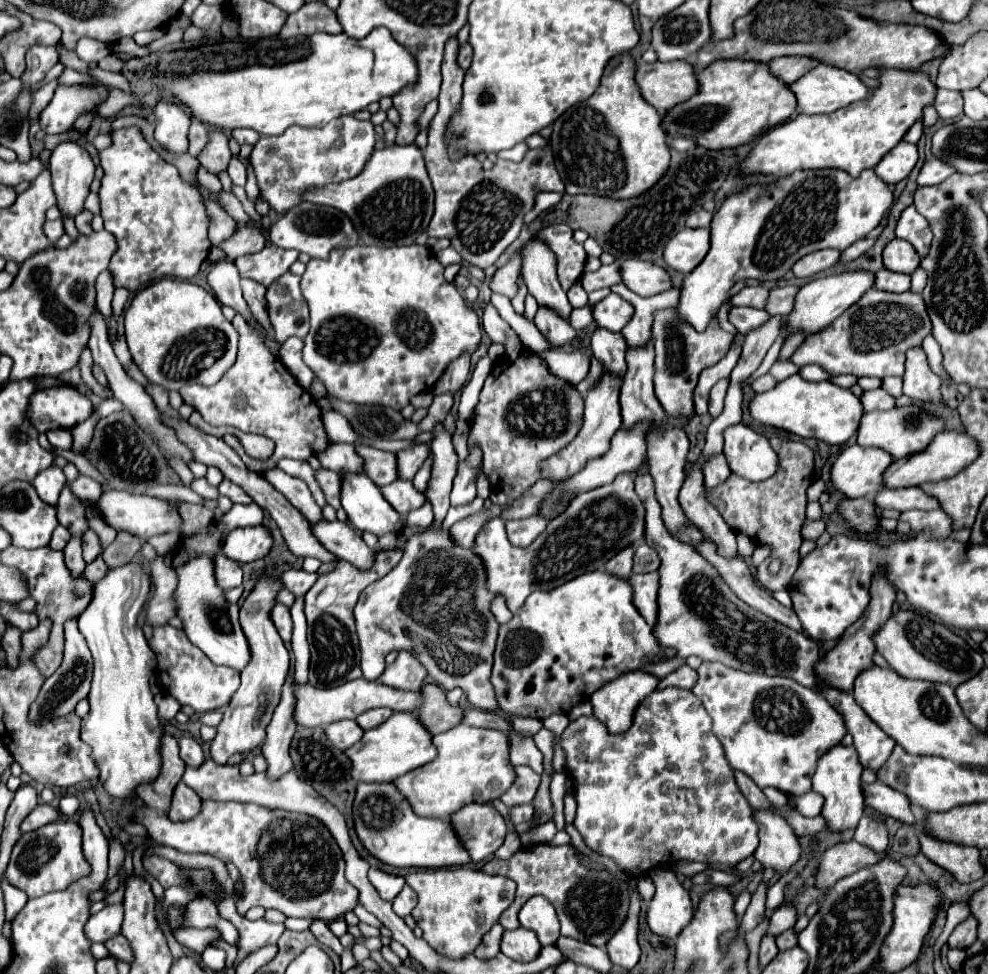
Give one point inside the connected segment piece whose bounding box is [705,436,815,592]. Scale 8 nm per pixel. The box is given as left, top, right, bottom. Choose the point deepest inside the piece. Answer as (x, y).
(776, 512)

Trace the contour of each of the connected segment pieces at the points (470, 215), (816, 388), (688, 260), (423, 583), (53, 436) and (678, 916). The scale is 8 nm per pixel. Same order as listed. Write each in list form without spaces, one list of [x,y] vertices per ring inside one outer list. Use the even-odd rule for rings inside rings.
[[[449,38],[443,54],[443,84],[439,94],[439,112],[429,124],[429,144],[423,152],[429,178],[435,188],[435,214],[427,228],[427,236],[449,238],[451,246],[461,254],[463,260],[479,268],[493,266],[503,250],[519,236],[523,216],[533,208],[537,192],[559,192],[563,194],[563,180],[555,168],[551,148],[529,150],[521,162],[497,160],[493,170],[483,170],[475,156],[465,160],[449,160],[445,152],[445,126],[457,104],[461,102],[461,84],[465,70],[457,64],[459,40]]]
[[[791,376],[763,394],[755,394],[749,402],[751,418],[763,426],[773,426],[797,434],[801,438],[815,438],[827,444],[843,444],[857,432],[863,408],[851,390],[839,388],[831,382],[807,382],[801,376]]]
[[[685,228],[663,250],[663,260],[669,268],[689,274],[695,270],[705,254],[709,252],[709,230],[707,228]]]
[[[437,424],[433,434],[431,452],[435,460],[425,496],[433,504],[435,526],[421,536],[413,536],[413,540],[405,544],[401,564],[361,592],[355,606],[357,632],[361,642],[361,670],[363,678],[373,682],[385,670],[385,656],[389,652],[409,648],[411,652],[417,652],[429,676],[441,684],[441,688],[453,690],[459,686],[469,696],[473,706],[481,710],[495,710],[497,700],[493,686],[489,684],[499,630],[499,624],[493,620],[493,616],[489,616],[489,596],[493,594],[487,590],[485,568],[473,550],[453,544],[449,534],[437,528],[437,520],[443,520],[449,510],[449,492],[457,472],[457,452],[453,448],[451,434],[447,434],[443,424]],[[473,592],[485,592],[483,606],[477,604]],[[411,614],[421,614],[423,620],[437,622],[431,622],[433,626],[425,626],[413,620]]]
[[[53,430],[53,432],[47,432],[47,438],[55,448],[61,448],[61,450],[71,450],[73,446],[71,430]]]
[[[653,868],[649,872],[655,884],[655,896],[647,906],[649,928],[665,938],[677,938],[693,918],[693,902],[689,892],[677,882],[671,870]]]

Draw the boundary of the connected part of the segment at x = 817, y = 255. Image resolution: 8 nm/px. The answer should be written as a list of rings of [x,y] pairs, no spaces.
[[[819,250],[819,252],[811,252],[811,254],[803,256],[801,260],[797,260],[791,270],[797,278],[811,278],[811,276],[835,266],[837,260],[839,260],[839,250]]]

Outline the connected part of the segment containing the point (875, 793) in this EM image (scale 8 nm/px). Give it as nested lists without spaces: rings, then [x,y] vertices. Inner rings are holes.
[[[875,782],[875,784],[865,784],[865,804],[875,808],[877,812],[891,816],[903,824],[917,824],[917,818],[913,814],[911,802],[903,792],[893,790],[891,786],[883,784],[883,782]]]

